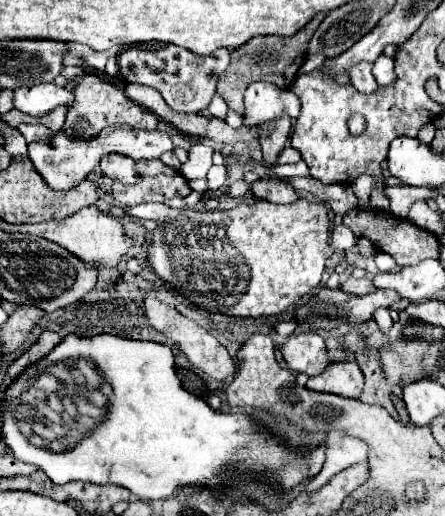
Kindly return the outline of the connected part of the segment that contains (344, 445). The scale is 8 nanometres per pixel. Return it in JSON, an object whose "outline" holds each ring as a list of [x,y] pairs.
{"outline":[[[328,432],[324,442],[326,442],[324,466],[314,478],[310,478],[310,482],[306,484],[306,492],[320,490],[324,484],[330,482],[334,474],[366,460],[368,446],[356,438],[350,438],[342,432]]]}

